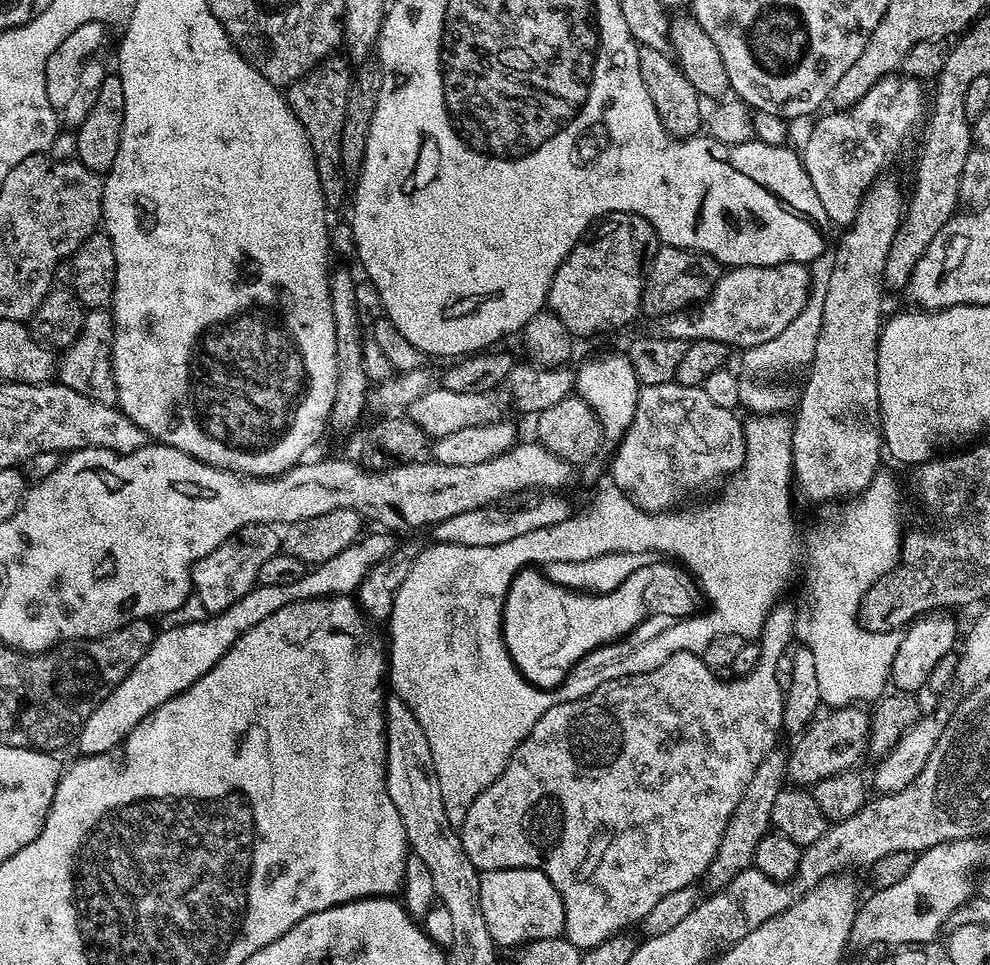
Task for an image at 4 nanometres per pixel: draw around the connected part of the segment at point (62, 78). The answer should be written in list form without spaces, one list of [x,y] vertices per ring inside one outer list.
[[[102,21],[86,22],[66,37],[46,62],[44,67],[46,94],[50,98],[54,114],[65,129],[79,128],[82,122],[86,122],[86,114],[90,114],[94,102],[98,102],[98,90],[102,90],[102,82],[106,75],[104,43],[108,40],[107,30],[109,29]]]

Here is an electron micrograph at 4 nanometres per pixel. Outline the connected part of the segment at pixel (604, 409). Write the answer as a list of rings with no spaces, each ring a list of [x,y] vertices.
[[[623,351],[592,356],[574,372],[575,395],[584,400],[586,406],[590,406],[590,410],[594,410],[604,431],[605,441],[608,442],[619,442],[626,430],[630,430],[641,387],[640,379],[634,374],[634,366],[630,366],[630,358]]]

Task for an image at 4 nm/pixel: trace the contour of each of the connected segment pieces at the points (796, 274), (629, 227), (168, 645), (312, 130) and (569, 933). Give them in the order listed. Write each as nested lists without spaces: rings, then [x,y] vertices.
[[[779,264],[778,266],[742,266],[728,268],[717,280],[712,293],[699,305],[684,309],[682,312],[672,312],[663,317],[663,335],[679,340],[713,340],[728,345],[732,350],[743,350],[762,346],[762,342],[770,342],[798,318],[802,306],[806,306],[806,298],[812,286],[809,269],[802,264]]]
[[[629,212],[603,217],[575,244],[562,266],[558,266],[554,282],[550,282],[547,307],[562,318],[576,338],[626,327],[635,316],[641,315],[644,274],[657,247],[656,231],[646,218]]]
[[[372,530],[361,535],[342,554],[330,558],[330,562],[315,565],[314,570],[305,571],[300,580],[288,585],[262,585],[251,588],[234,606],[215,614],[205,615],[203,620],[190,622],[186,626],[174,626],[174,630],[157,632],[150,650],[142,654],[138,666],[118,682],[118,686],[107,698],[86,718],[82,741],[84,740],[84,756],[97,756],[114,746],[118,746],[128,737],[130,730],[142,722],[162,702],[185,692],[202,674],[206,674],[234,646],[234,642],[250,626],[258,626],[262,618],[274,614],[274,610],[282,610],[282,606],[302,602],[303,600],[326,600],[338,596],[352,596],[360,583],[370,574],[371,568],[382,558],[386,558],[398,547],[393,533],[388,530]]]
[[[333,54],[320,64],[315,64],[305,76],[298,78],[286,88],[286,99],[290,110],[294,110],[294,118],[302,122],[310,138],[310,150],[314,154],[318,182],[322,186],[324,207],[329,210],[340,208],[343,204],[345,207],[350,196],[350,184],[342,166],[341,139],[347,96],[350,94],[354,72],[351,67],[348,69],[349,61],[341,56]]]
[[[780,602],[764,617],[764,628],[758,637],[761,656],[752,673],[730,682],[720,682],[697,653],[679,652],[666,658],[658,670],[623,676],[598,686],[598,690],[594,690],[594,694],[586,694],[586,698],[550,706],[550,710],[546,710],[546,714],[534,722],[534,730],[530,730],[525,740],[513,750],[502,774],[498,774],[495,782],[486,786],[482,794],[475,796],[466,810],[466,818],[459,824],[458,831],[460,844],[466,850],[470,862],[477,870],[533,868],[546,874],[562,898],[564,936],[578,949],[593,948],[617,932],[631,929],[631,924],[639,925],[666,894],[695,885],[698,881],[696,879],[699,876],[701,879],[707,873],[714,854],[718,854],[718,842],[722,842],[722,834],[730,822],[730,814],[734,814],[734,806],[738,806],[762,758],[766,758],[766,754],[777,747],[776,739],[782,736],[784,726],[784,689],[778,686],[778,658],[789,651],[788,643],[794,640],[795,630],[796,608]]]

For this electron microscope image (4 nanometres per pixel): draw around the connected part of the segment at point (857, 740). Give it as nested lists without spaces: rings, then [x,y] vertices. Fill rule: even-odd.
[[[860,706],[833,708],[812,721],[795,737],[796,745],[787,753],[787,779],[796,786],[811,786],[839,772],[857,767],[856,763],[868,751],[869,713]]]

